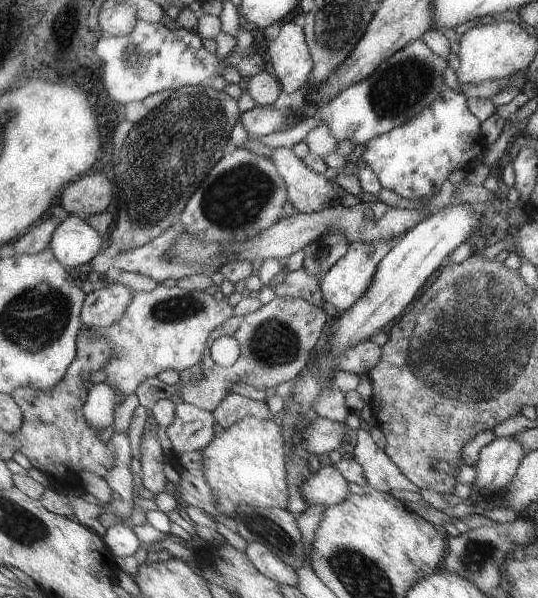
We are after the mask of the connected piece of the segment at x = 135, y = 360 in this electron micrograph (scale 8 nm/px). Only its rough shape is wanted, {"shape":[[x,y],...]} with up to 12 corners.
{"shape":[[135,291],[101,335],[123,399],[205,359],[237,309],[211,291]]}

